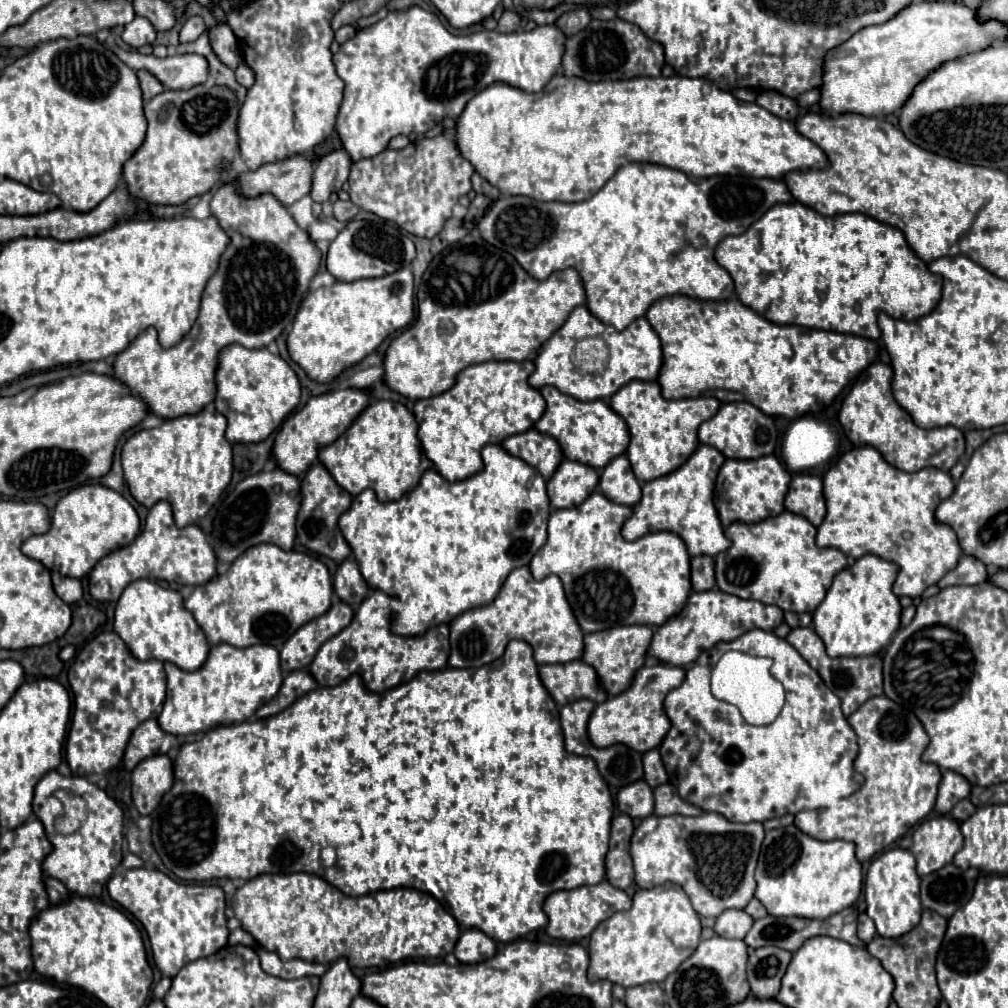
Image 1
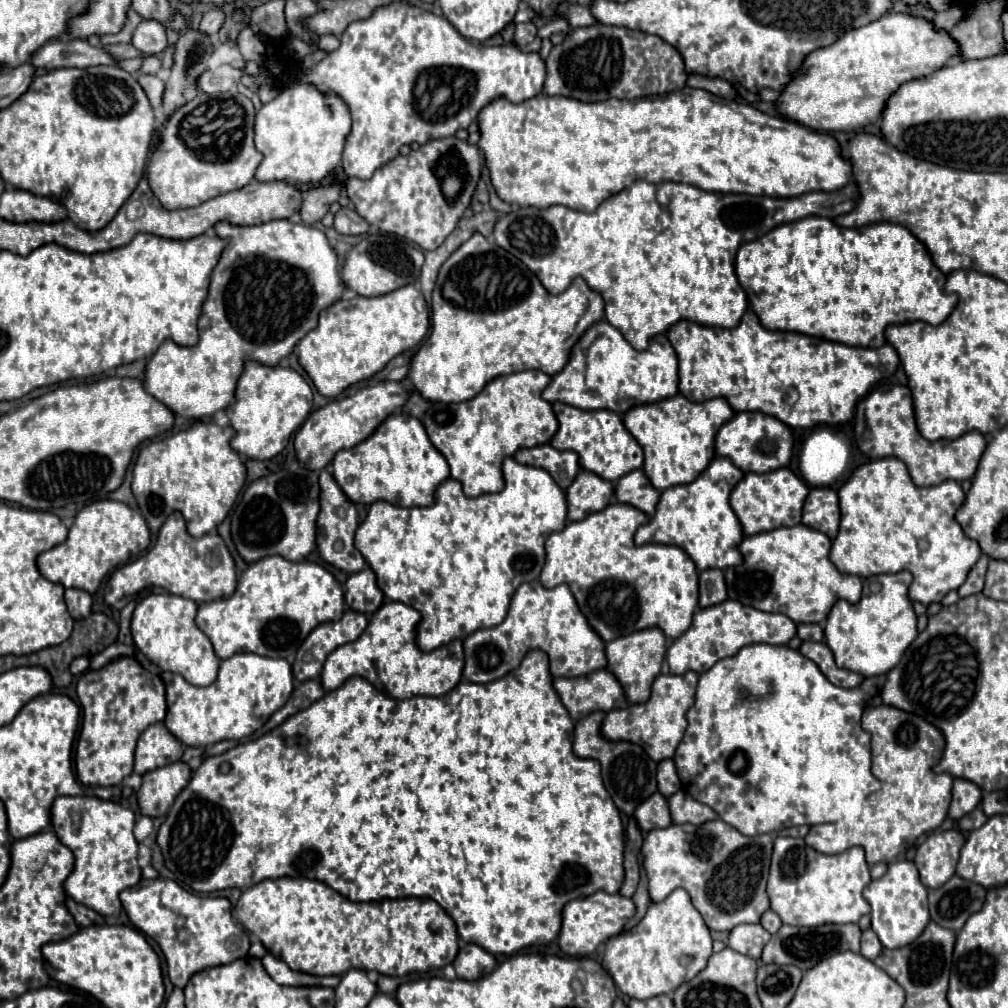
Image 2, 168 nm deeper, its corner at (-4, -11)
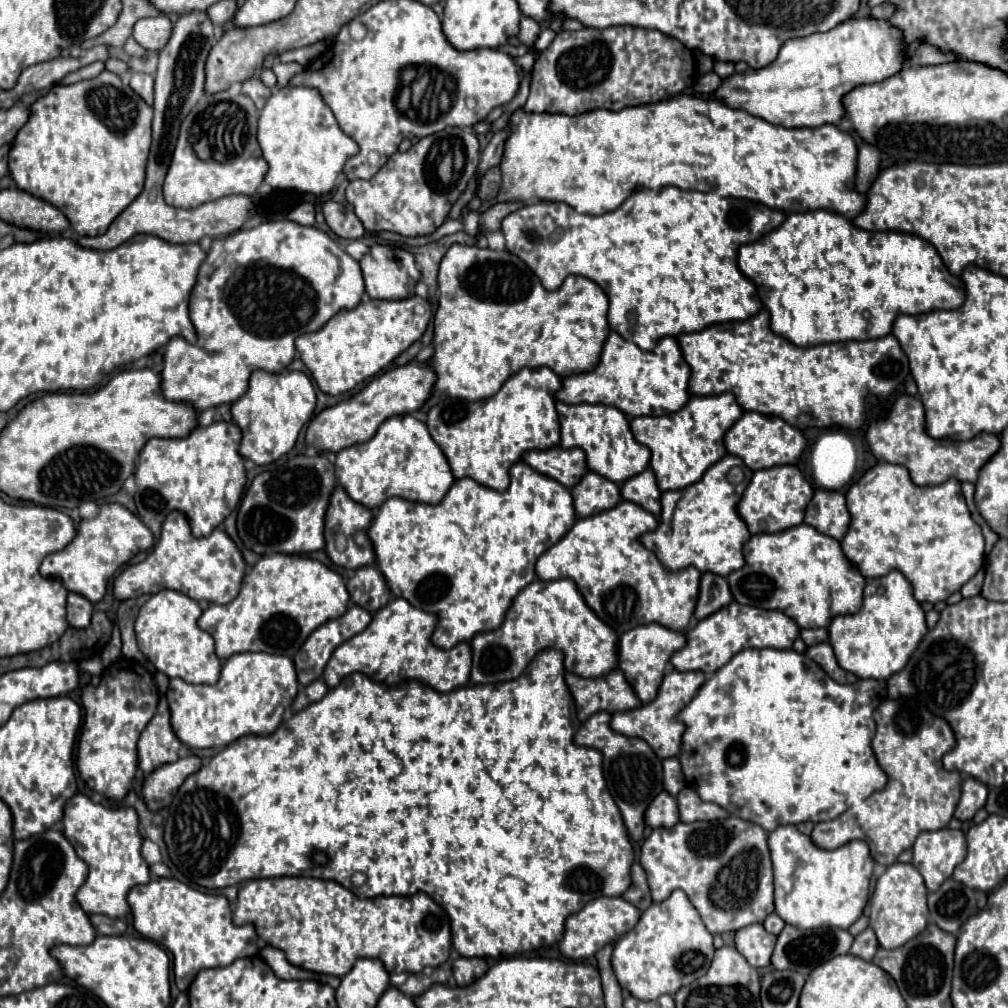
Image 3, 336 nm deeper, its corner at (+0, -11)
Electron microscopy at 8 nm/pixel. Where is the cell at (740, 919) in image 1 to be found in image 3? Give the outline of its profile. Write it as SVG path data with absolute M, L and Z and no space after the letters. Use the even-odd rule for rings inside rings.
M760 923L736 931L736 949L746 957L752 967L768 967L776 945L776 935L768 933Z

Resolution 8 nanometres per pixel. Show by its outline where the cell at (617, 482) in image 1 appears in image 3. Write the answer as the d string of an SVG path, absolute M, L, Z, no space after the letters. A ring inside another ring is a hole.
M646 469L634 477L630 477L626 483L622 483L620 487L622 497L626 501L632 501L636 505L640 505L642 509L650 511L652 515L660 515L660 495L662 491L656 491L656 477L652 469Z

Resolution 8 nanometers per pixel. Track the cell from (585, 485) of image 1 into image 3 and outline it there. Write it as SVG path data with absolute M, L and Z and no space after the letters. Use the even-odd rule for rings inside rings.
M588 471L576 487L572 487L572 497L574 497L574 507L578 517L588 517L600 511L606 511L608 507L614 507L616 503L622 501L620 497L620 487L594 473Z

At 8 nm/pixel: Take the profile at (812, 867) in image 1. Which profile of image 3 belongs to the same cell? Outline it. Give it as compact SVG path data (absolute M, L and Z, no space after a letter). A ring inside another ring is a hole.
M796 825L778 827L768 835L768 847L774 867L774 903L776 913L794 927L840 927L848 929L868 901L874 859L866 841L850 841L838 849L820 849Z

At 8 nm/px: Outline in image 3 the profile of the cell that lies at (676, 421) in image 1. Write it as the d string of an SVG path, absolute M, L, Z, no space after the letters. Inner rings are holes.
M732 393L710 395L710 397L690 397L690 401L676 413L660 417L634 417L630 421L632 433L638 443L652 451L650 467L656 475L660 491L684 489L698 483L704 471L726 455L724 435L740 419L744 409L736 403Z

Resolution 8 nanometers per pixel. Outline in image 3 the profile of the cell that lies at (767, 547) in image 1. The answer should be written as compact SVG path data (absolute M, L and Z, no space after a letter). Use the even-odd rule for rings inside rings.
M802 523L780 533L760 533L744 545L746 565L726 579L734 601L760 609L778 609L800 627L828 627L836 615L860 609L864 577L844 555L840 541Z

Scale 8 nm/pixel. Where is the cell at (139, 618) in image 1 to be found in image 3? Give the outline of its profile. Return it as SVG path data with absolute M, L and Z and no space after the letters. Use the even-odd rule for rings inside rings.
M162 589L152 595L136 617L136 641L140 651L152 661L152 665L166 673L168 677L184 679L186 683L206 683L212 685L220 677L222 661L214 653L214 639L198 627L198 617L202 609L198 601L174 589Z

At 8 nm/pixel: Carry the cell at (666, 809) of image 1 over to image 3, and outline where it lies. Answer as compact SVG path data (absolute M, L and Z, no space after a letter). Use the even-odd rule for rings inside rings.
M684 787L678 793L678 807L680 807L680 821L692 823L692 821L714 821L714 819L726 819L730 813L724 811L716 803L706 803L698 797L698 793L690 787Z

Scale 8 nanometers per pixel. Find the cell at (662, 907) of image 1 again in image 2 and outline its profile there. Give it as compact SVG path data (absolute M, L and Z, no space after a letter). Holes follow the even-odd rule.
M676 889L664 901L650 903L644 919L636 927L604 943L602 967L620 993L634 999L650 999L672 993L676 987L696 977L706 967L710 955L712 937L706 923L694 909L690 895L684 889Z

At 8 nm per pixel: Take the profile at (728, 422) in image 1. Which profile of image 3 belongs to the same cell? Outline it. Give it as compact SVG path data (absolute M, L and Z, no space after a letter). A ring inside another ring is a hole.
M744 413L742 419L738 419L732 429L724 437L728 453L740 457L752 471L770 469L774 465L794 465L798 463L804 447L806 437L800 429L792 427L790 423L784 423L784 419L774 415L760 415L760 413Z

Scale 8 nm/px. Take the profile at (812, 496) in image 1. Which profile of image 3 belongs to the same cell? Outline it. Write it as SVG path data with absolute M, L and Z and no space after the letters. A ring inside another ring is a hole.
M816 489L808 509L804 523L816 527L820 533L834 537L838 541L844 539L850 523L850 511L846 507L846 499L842 491L824 491Z

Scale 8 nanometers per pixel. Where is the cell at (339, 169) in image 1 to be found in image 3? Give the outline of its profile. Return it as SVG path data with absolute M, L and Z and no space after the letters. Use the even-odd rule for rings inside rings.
M302 203L296 209L292 209L286 217L298 225L314 225L314 205Z

